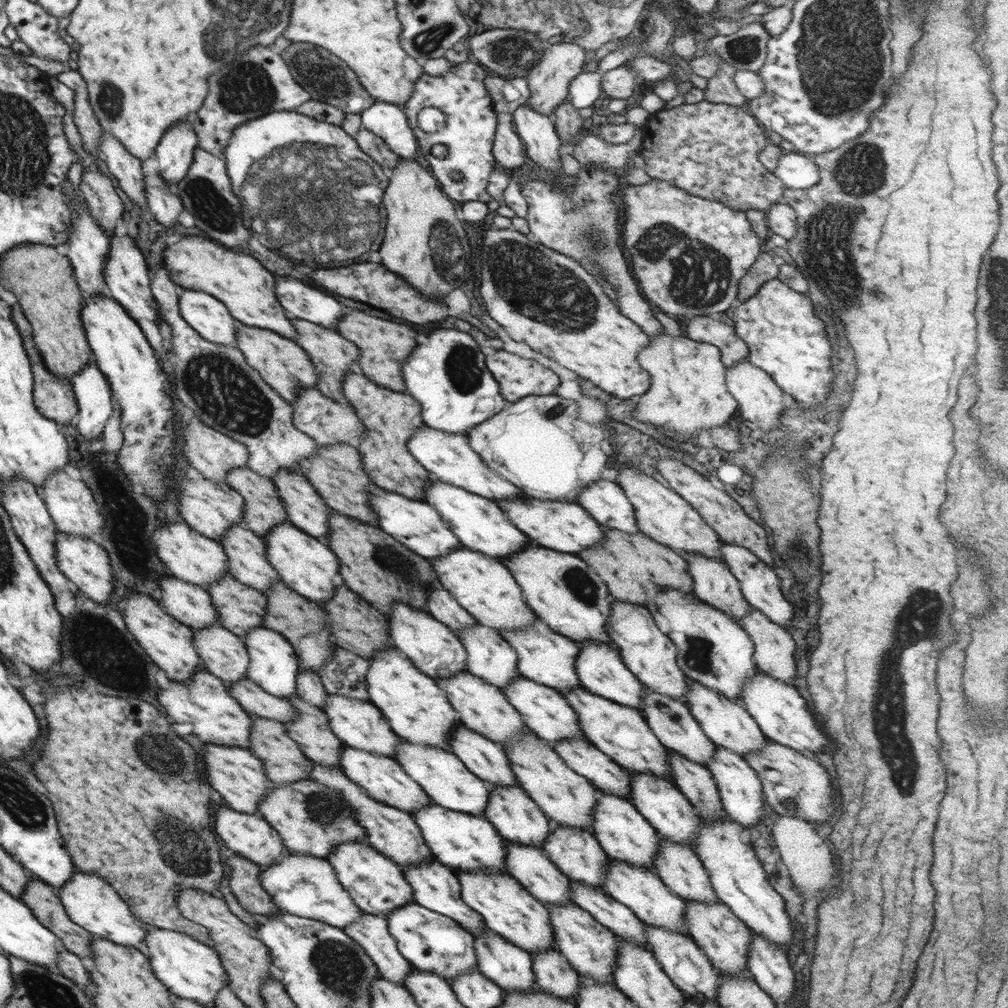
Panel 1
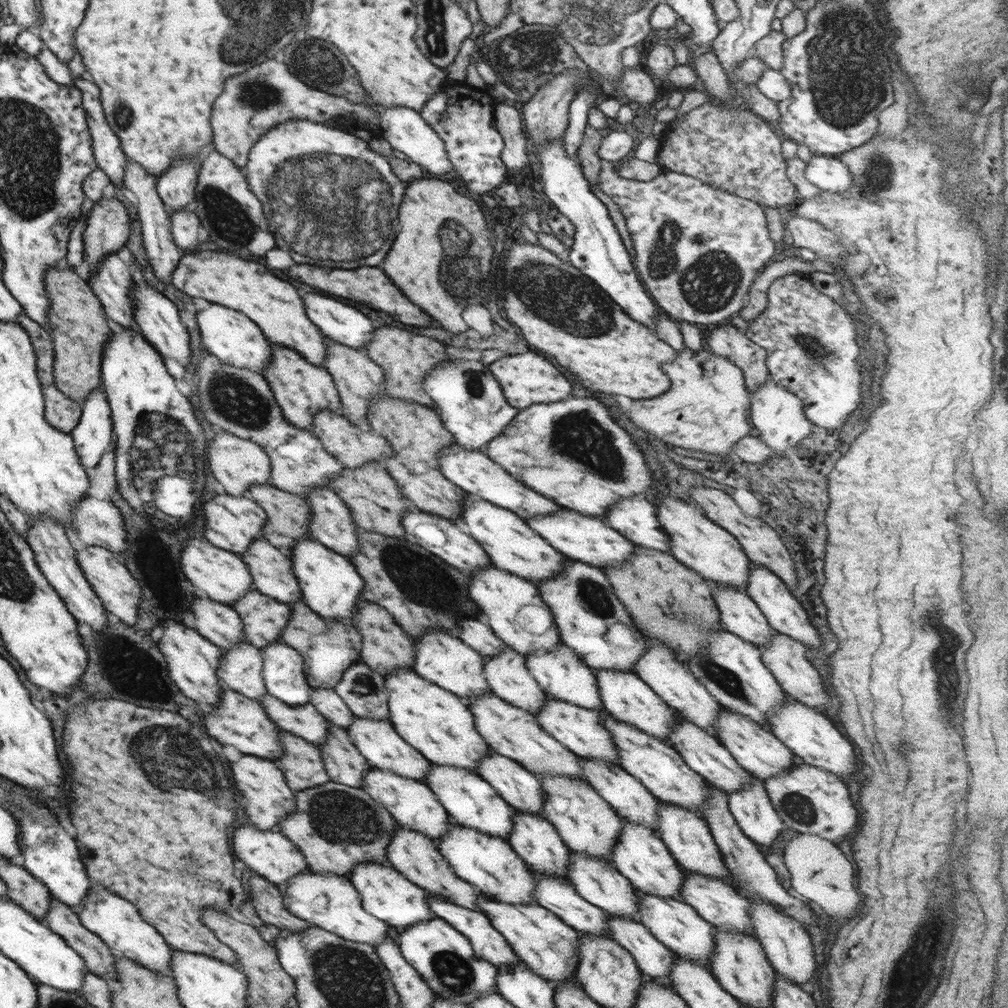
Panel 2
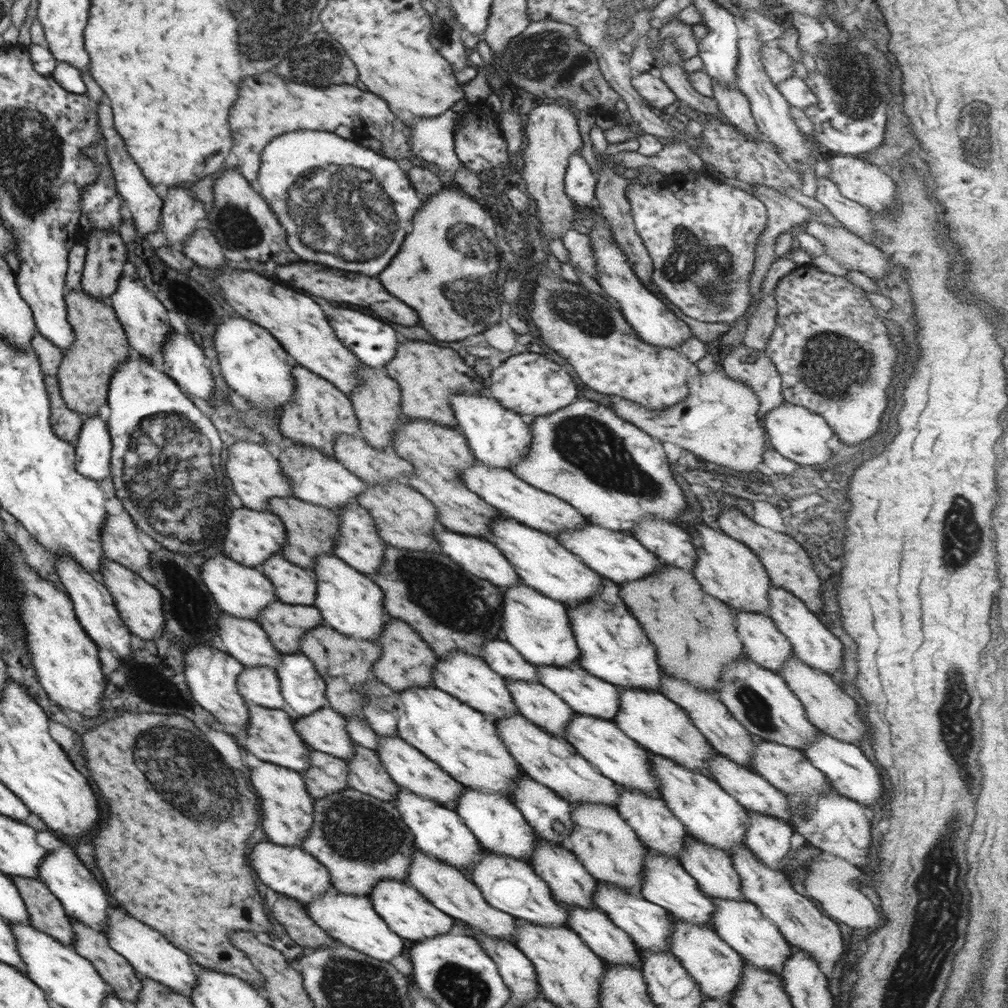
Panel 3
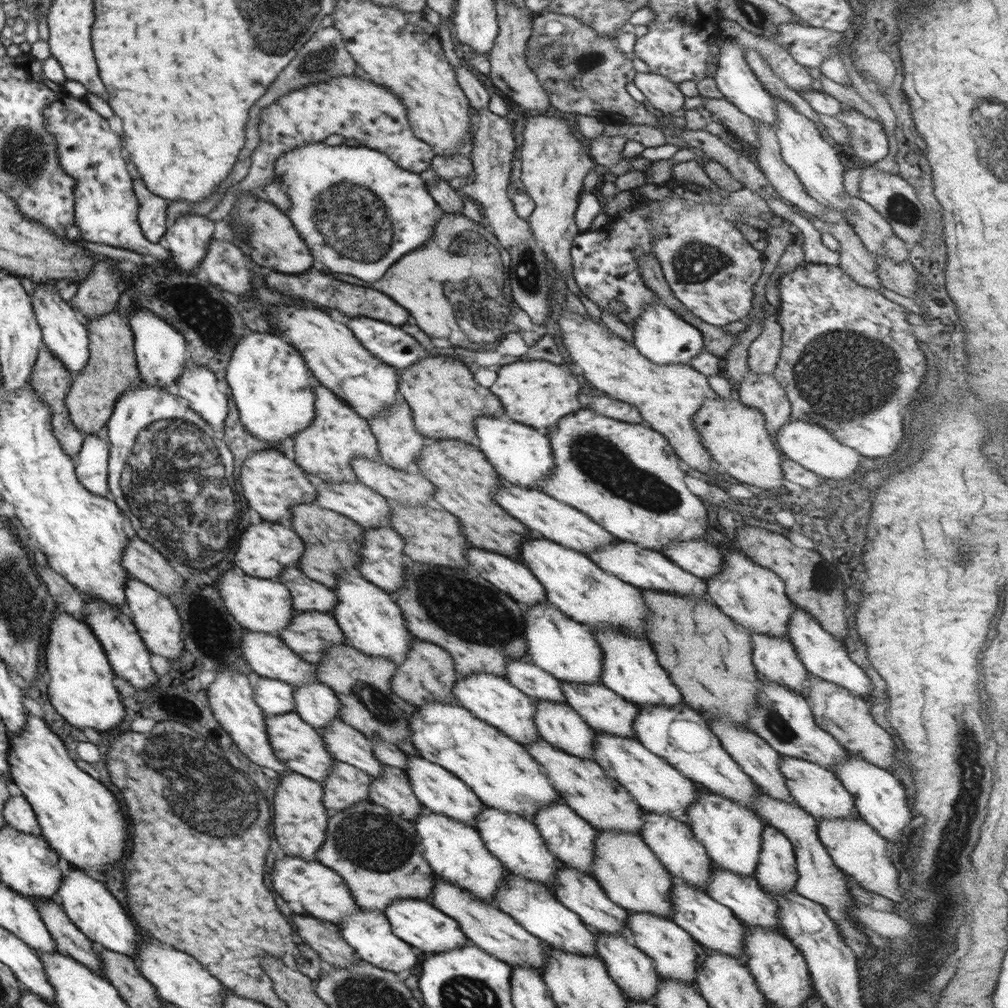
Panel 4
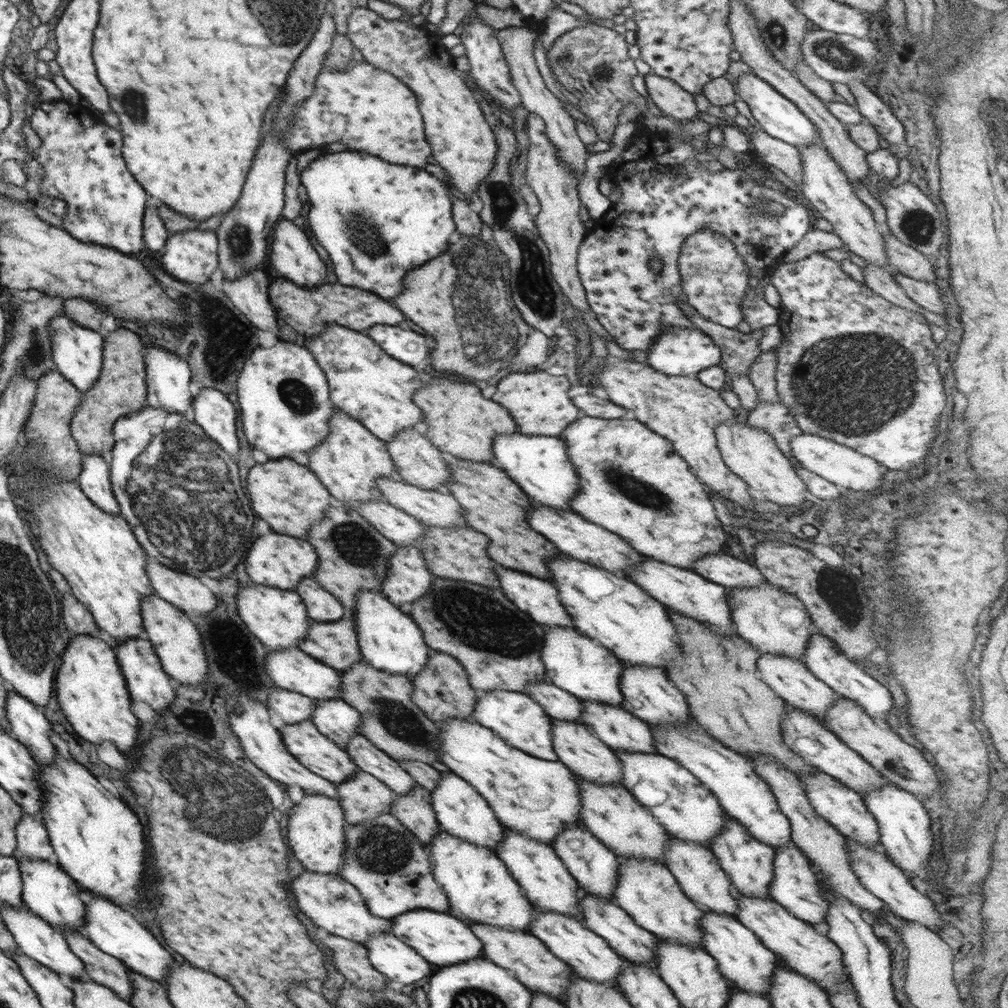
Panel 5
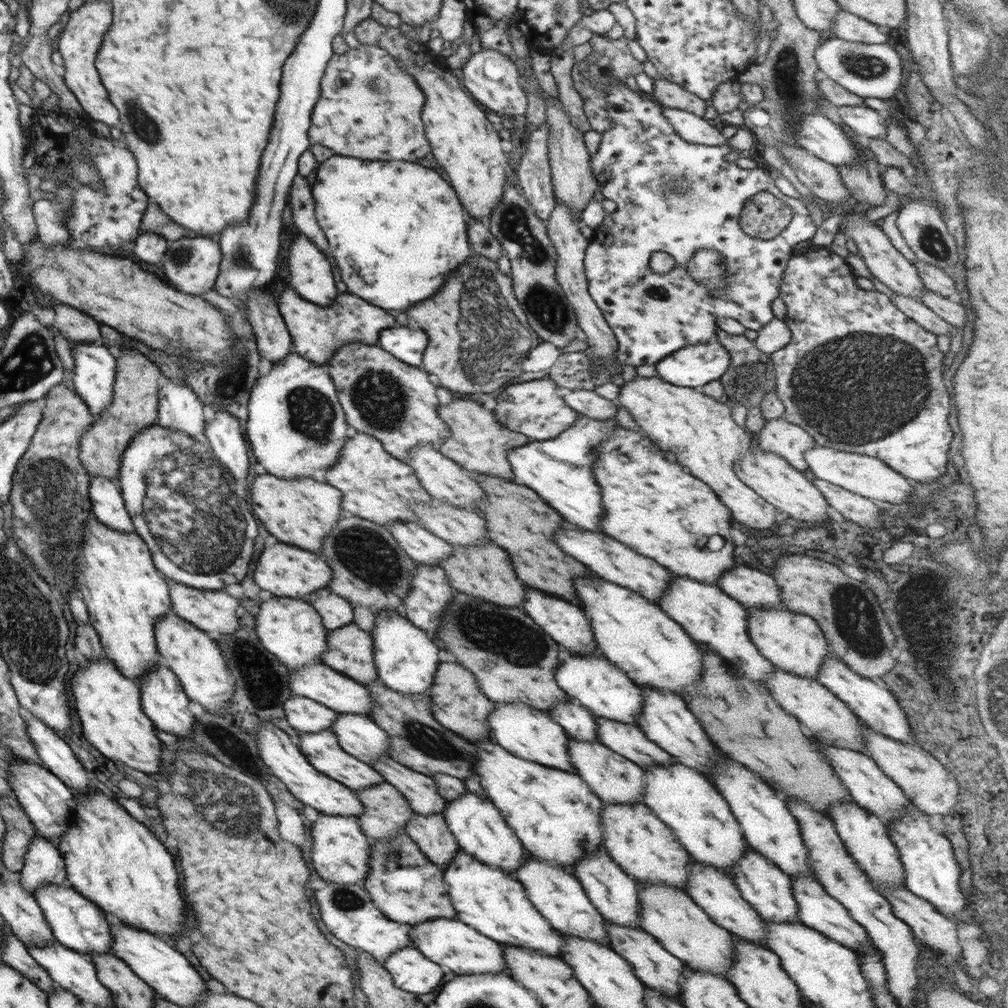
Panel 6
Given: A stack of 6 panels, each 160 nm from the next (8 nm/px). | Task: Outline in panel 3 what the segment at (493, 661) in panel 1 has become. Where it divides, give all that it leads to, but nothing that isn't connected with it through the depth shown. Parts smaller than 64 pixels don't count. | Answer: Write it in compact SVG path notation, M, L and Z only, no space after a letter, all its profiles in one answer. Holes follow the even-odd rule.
M508 678L505 682L522 716L546 732L565 738L565 726L576 714L572 707L543 684Z

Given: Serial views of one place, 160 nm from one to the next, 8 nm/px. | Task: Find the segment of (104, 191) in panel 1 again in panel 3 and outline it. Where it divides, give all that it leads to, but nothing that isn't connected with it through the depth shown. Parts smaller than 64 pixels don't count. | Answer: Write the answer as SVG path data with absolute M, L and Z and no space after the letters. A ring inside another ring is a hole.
M90 230L81 278L83 291L101 301L108 298L117 289L126 262L127 248L118 231Z

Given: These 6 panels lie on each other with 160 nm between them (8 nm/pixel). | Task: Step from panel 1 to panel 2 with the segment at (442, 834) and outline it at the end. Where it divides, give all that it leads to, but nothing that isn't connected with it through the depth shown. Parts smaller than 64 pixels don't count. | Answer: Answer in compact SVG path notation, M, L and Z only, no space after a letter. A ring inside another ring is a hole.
M454 823L449 831L439 838L439 842L436 840L436 847L454 874L476 887L480 894L506 904L536 904L534 874L507 840Z

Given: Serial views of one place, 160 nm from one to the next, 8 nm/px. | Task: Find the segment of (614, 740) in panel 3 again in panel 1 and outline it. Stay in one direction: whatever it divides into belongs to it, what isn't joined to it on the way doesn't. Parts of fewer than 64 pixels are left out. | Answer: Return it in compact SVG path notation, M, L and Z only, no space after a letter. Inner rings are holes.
M520 675L514 682L506 685L502 691L508 702L513 704L513 707L521 714L526 726L541 739L551 743L576 737L586 739L581 731L576 711L556 689Z

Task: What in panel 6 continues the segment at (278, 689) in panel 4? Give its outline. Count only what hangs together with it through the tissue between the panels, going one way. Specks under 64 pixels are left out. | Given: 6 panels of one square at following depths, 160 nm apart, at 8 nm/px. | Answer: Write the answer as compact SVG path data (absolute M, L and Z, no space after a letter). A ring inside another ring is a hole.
M294 694L284 701L283 708L288 724L302 733L330 729L334 719L339 715L316 700Z

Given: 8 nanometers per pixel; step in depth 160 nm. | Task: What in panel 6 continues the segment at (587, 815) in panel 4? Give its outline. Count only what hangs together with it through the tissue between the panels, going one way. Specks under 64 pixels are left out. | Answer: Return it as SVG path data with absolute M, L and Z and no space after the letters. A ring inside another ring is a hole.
M644 803L629 804L604 804L600 813L601 828L603 828L604 840L603 848L620 865L624 872L627 872L638 883L644 884L664 884L668 888L678 888L685 891L688 888L688 878L690 878L689 866L693 858L681 845L681 842L673 830L664 824Z

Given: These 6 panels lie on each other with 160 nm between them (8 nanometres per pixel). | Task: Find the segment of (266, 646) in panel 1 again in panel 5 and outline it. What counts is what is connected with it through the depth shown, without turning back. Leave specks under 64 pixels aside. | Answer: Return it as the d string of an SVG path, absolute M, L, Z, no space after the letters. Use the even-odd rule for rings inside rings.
M340 698L315 699L311 721L334 744L345 748L349 738L357 735L361 723L360 712Z

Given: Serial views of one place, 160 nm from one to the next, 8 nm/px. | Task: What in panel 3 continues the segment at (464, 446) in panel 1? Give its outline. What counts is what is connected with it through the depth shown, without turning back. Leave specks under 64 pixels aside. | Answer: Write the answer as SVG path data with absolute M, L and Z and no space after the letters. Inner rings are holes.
M476 461L472 464L472 468L464 470L462 481L466 488L475 492L482 500L485 500L494 508L497 508L504 517L510 517L552 536L556 536L560 532L568 532L568 530L582 530L586 523L590 523L571 504L564 502L557 496L534 488L531 484L516 477L511 470L488 467L488 464Z

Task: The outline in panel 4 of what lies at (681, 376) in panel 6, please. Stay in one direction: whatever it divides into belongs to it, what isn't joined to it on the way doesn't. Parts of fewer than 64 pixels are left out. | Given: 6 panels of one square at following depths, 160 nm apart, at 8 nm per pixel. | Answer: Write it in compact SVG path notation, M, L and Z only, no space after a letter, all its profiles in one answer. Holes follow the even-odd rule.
M662 302L646 307L641 317L633 322L633 328L633 345L656 364L689 364L694 355L705 350L700 330L688 324Z

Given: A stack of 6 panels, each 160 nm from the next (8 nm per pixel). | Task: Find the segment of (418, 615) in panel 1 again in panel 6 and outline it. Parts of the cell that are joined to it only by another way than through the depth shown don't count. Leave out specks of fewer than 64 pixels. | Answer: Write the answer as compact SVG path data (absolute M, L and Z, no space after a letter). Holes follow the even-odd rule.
M495 703L487 721L492 738L512 754L544 766L566 772L575 772L568 754L569 736L548 712L532 708L524 703Z

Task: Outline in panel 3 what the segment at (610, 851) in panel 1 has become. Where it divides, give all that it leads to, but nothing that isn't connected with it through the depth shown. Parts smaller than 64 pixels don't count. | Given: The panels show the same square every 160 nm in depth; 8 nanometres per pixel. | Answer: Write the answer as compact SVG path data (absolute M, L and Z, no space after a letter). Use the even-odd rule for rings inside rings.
M647 847L643 860L644 886L642 897L657 906L662 906L670 916L682 919L697 925L706 925L713 928L714 912L716 907L712 900L704 895L698 884L683 868L678 859L656 852Z

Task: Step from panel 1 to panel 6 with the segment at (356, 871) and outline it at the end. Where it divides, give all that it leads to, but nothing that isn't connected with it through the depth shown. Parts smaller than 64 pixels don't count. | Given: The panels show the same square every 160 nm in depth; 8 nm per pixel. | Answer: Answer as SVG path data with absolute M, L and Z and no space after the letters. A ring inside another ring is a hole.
M446 918L426 920L424 924L412 926L409 936L414 947L424 957L439 964L449 975L452 972L460 975L509 973L504 961L502 945L491 940L488 936L480 934L475 928L463 924L460 920L448 920Z

